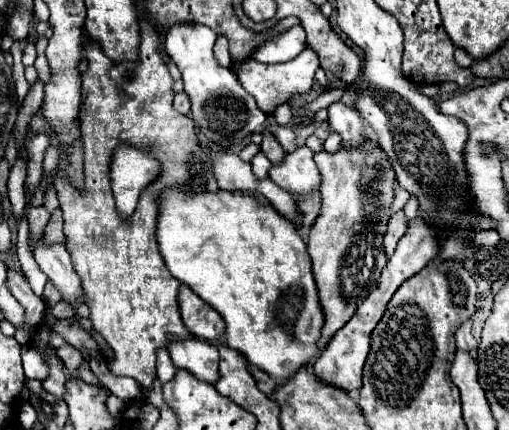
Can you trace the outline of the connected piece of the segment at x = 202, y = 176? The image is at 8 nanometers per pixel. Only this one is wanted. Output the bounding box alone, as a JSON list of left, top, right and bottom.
[57,17,213,389]

